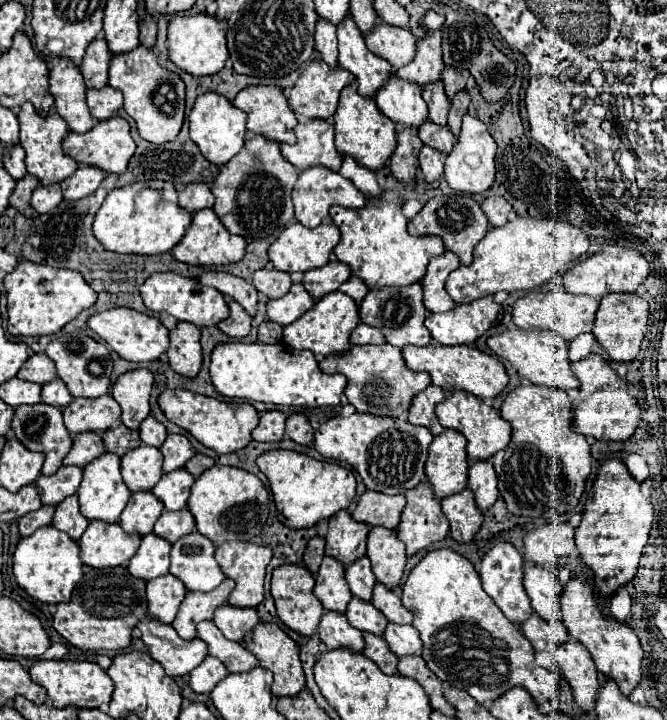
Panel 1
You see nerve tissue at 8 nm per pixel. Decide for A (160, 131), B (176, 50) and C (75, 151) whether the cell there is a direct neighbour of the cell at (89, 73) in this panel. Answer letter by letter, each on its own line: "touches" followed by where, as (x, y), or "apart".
A: touches (108, 69)
B: apart
C: apart

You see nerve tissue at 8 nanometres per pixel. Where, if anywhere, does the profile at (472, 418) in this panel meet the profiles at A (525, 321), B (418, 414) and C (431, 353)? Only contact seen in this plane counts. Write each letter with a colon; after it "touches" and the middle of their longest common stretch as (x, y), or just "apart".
A: apart
B: touches (437, 415)
C: touches (469, 393)

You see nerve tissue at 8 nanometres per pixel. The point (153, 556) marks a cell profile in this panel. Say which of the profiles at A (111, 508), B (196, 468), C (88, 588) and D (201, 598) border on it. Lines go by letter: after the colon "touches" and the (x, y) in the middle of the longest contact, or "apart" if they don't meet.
A: apart
B: apart
C: touches (134, 575)
D: apart

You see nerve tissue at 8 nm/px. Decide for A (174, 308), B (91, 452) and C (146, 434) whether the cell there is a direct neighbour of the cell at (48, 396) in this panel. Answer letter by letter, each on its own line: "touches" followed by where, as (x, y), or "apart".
A: apart
B: apart
C: apart

